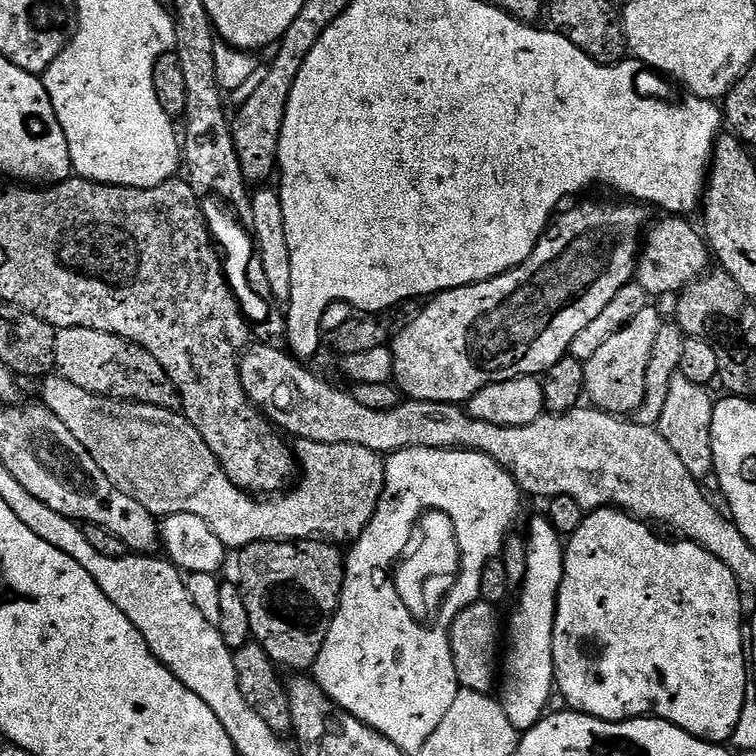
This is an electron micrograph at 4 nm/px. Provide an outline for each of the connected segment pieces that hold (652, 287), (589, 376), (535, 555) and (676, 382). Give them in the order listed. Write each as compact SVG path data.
M668 214L663 217L665 220L660 220L651 225L647 229L646 235L642 240L642 247L640 250L640 259L636 261L636 275L634 277L635 283L642 285L648 291L649 297L656 298L656 296L668 296L679 294L684 291L688 285L693 284L694 281L700 279L709 271L708 256L710 260L710 249L708 241L702 235L701 229L696 228L691 224L691 219L685 218L680 214Z
M650 306L646 310L642 310L642 314L630 318L630 322L622 326L622 330L618 330L610 338L606 338L606 342L602 342L602 346L598 346L598 350L594 350L594 358L587 360L584 366L584 373L586 374L584 390L587 399L600 411L609 412L612 416L628 418L642 406L643 399L646 398L647 367L661 325L662 318L660 318L659 310L656 309L656 306Z
M540 518L529 526L526 531L528 541L528 557L526 558L526 578L523 588L519 589L520 601L512 612L512 621L506 624L506 651L502 656L502 688L504 696L502 703L506 710L506 718L515 726L516 731L523 734L544 719L549 711L548 699L554 696L556 671L554 670L554 618L556 617L556 599L564 577L565 541L560 533L554 530L552 523L546 518Z
M677 373L670 382L666 406L663 407L658 431L666 442L674 446L674 452L685 463L692 477L704 480L713 473L712 422L715 403L708 390L690 382L684 375Z

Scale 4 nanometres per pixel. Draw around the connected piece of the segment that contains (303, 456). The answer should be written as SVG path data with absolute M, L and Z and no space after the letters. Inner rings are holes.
M59 374L43 377L39 399L44 407L49 408L78 438L88 456L94 458L96 471L101 472L122 494L130 494L134 502L142 502L146 510L157 518L173 516L179 512L198 514L212 529L218 538L222 538L225 549L239 550L254 542L278 542L286 544L297 540L323 538L329 542L355 542L366 530L366 526L374 518L384 493L386 474L384 473L385 457L374 450L366 450L366 446L353 444L327 444L326 442L310 442L297 439L294 444L294 455L299 467L304 472L304 481L300 485L289 487L283 494L272 494L259 504L259 499L244 492L222 470L218 458L206 446L202 434L179 411L170 408L159 408L153 404L138 404L134 400L118 400L110 396L99 396L90 390L82 390L82 386L74 386L74 382Z

